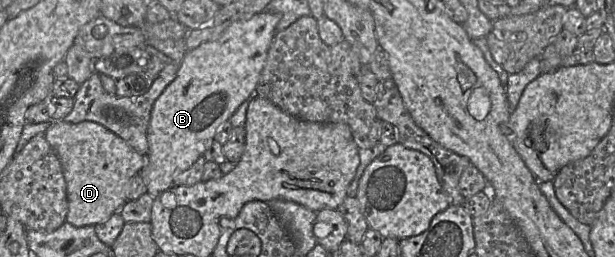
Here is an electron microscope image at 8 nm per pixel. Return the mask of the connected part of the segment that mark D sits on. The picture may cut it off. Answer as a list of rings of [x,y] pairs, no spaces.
[[[59,120],[45,131],[44,136],[62,165],[68,223],[75,227],[95,226],[106,222],[121,209],[127,202],[131,179],[145,166],[145,156],[103,125],[91,121],[69,123]]]

